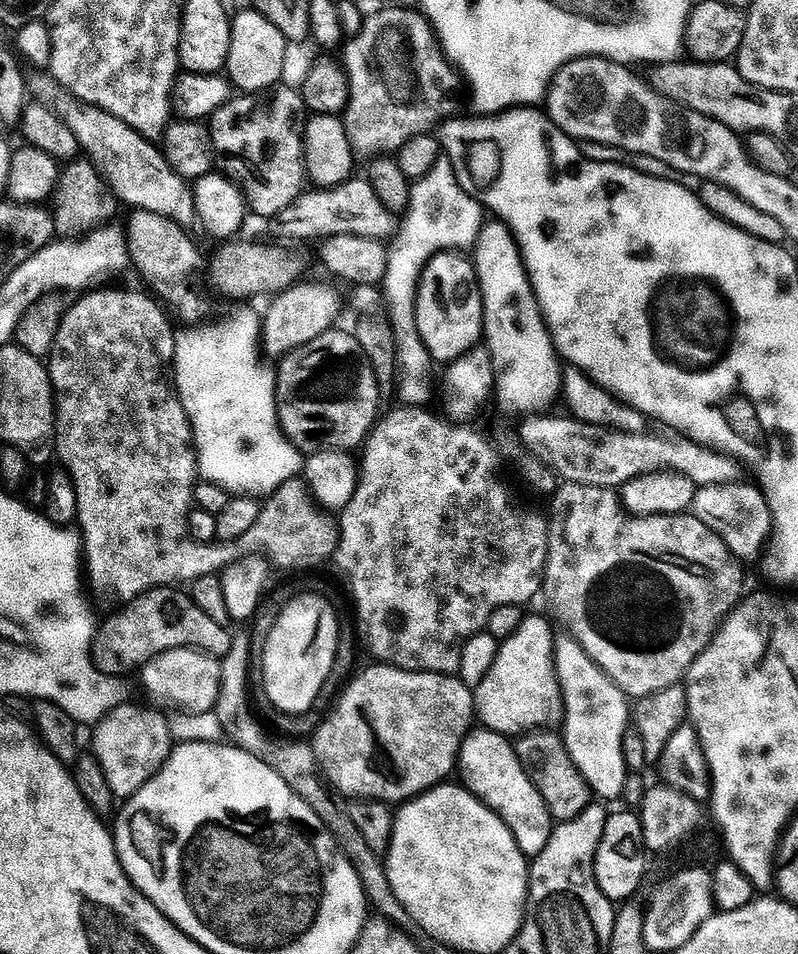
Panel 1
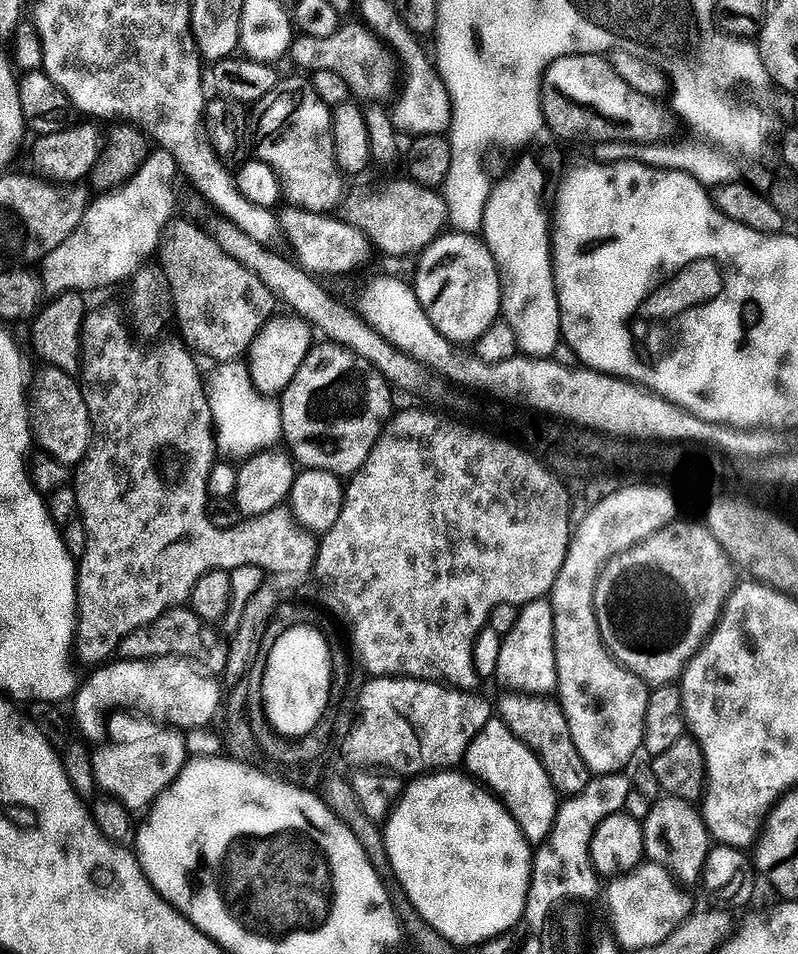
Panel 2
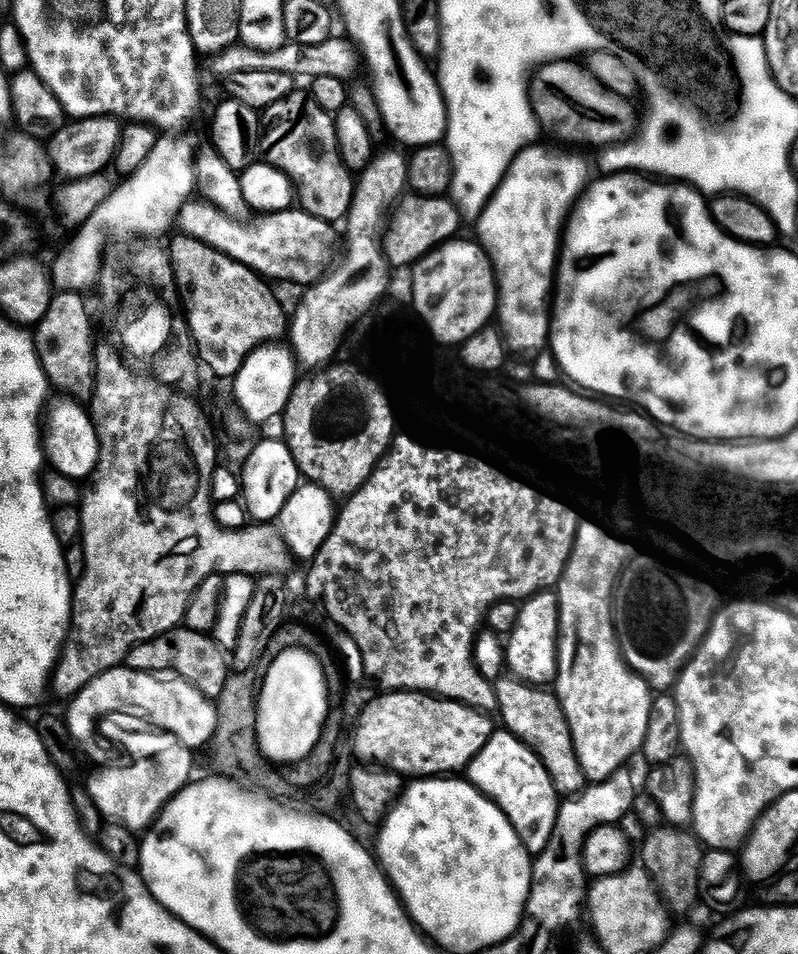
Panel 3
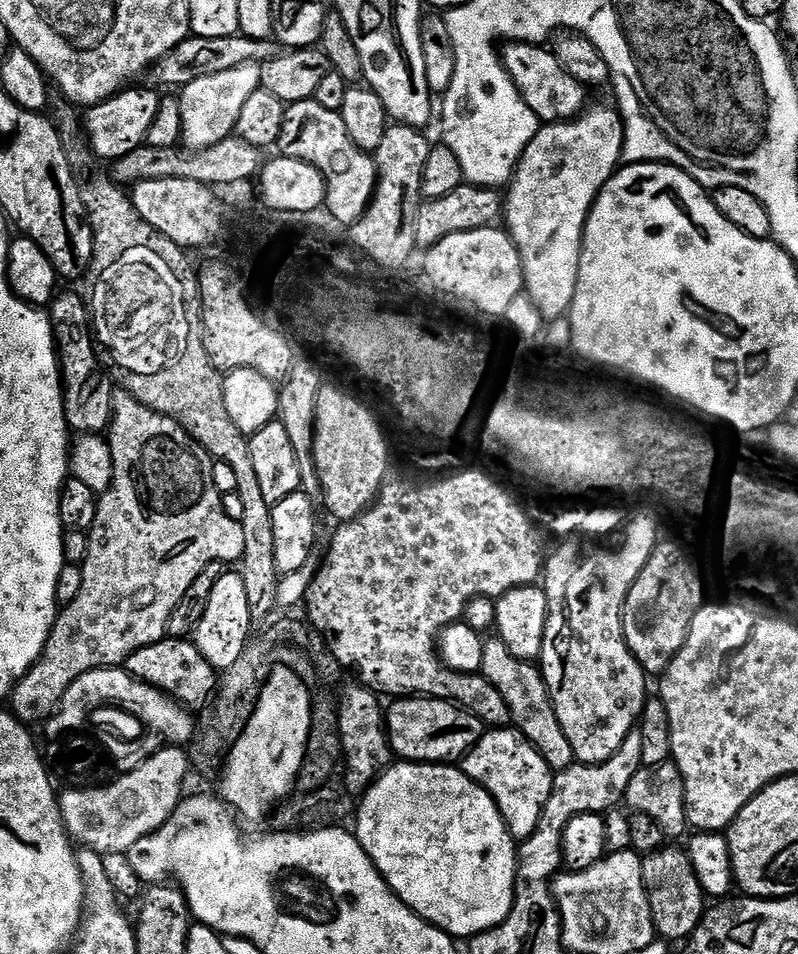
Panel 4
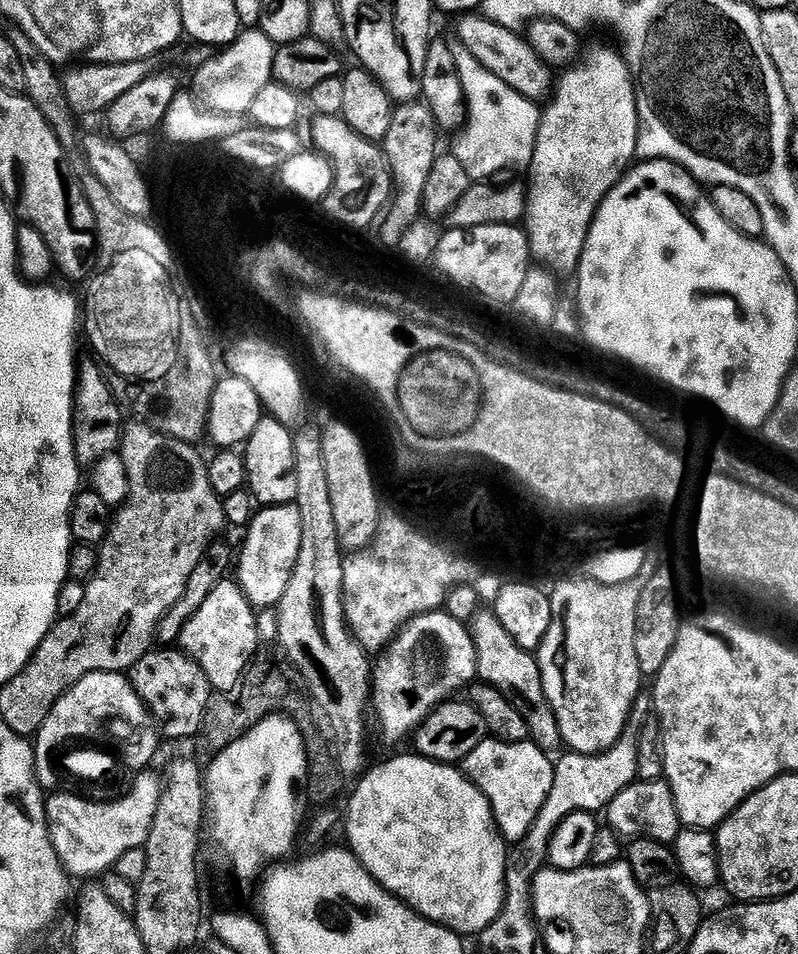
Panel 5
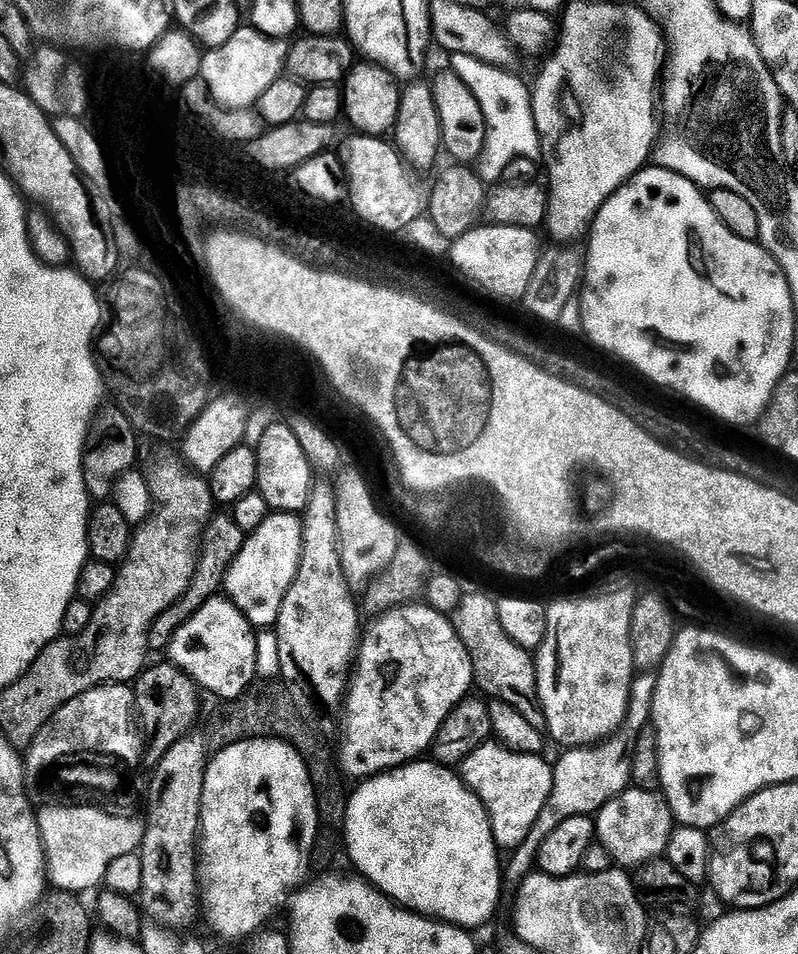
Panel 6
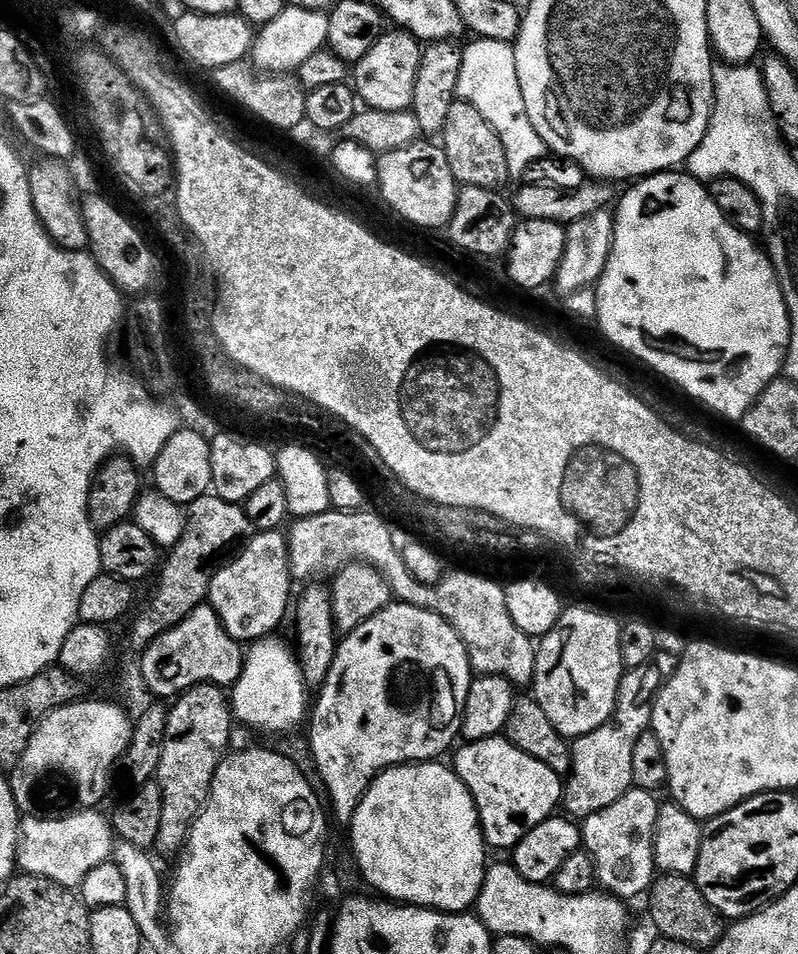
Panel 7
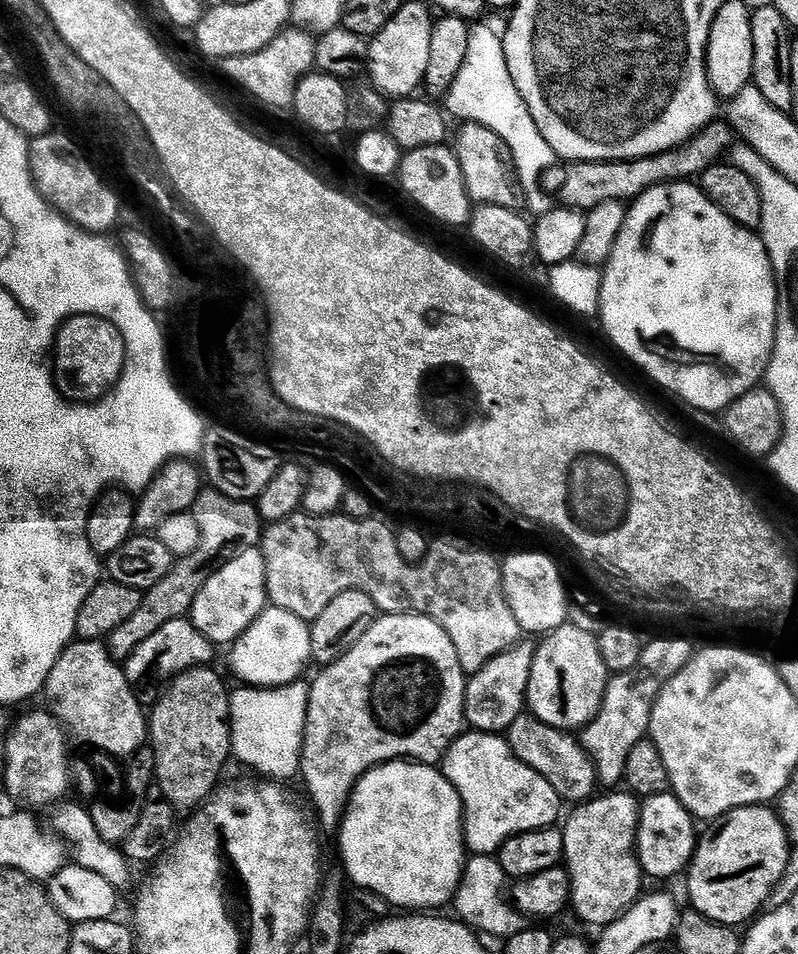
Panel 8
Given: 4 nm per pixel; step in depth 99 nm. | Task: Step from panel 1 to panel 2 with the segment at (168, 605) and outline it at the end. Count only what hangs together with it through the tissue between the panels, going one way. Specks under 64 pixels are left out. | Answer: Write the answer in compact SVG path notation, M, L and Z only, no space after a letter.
M181 606L170 608L163 612L152 624L145 628L134 630L120 642L118 656L121 661L126 660L156 660L164 657L187 658L197 665L209 664L216 670L223 669L228 661L228 644L220 641L217 629L206 626L193 614L191 607Z

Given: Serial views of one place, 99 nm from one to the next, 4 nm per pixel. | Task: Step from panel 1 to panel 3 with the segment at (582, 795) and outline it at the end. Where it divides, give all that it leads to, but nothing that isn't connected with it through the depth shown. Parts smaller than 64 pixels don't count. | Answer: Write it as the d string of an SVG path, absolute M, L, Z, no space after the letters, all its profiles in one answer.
M512 674L507 675L495 681L496 697L500 703L498 716L504 719L503 727L535 752L546 766L557 789L579 789L580 780L582 781L580 759L576 753L574 738L570 734L570 726L566 722L566 714L555 691L549 690L547 694L542 694L542 686L525 682Z

